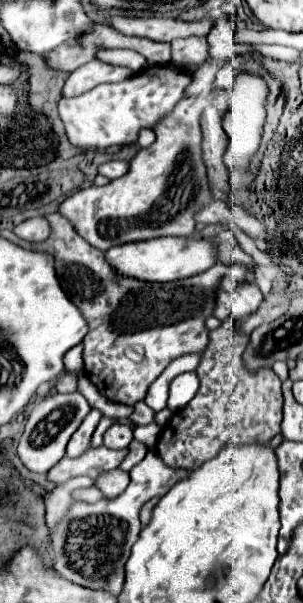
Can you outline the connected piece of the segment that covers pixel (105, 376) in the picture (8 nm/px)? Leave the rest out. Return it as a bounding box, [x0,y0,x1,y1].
[28,212,254,406]

